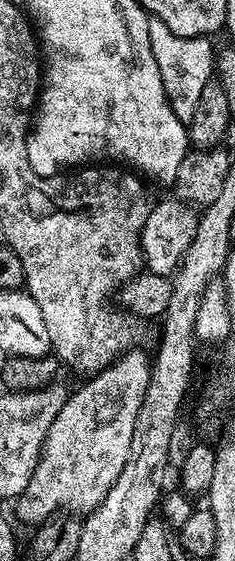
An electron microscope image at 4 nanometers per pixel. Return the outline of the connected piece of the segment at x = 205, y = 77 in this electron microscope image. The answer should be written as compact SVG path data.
M151 17L148 24L148 40L152 40L152 56L156 56L156 68L160 68L160 80L164 84L170 109L176 116L176 120L189 124L196 116L196 104L200 104L204 84L208 84L215 77L215 47L210 47L209 37L176 36L176 32L172 32L168 24L164 24L164 20L155 17Z

